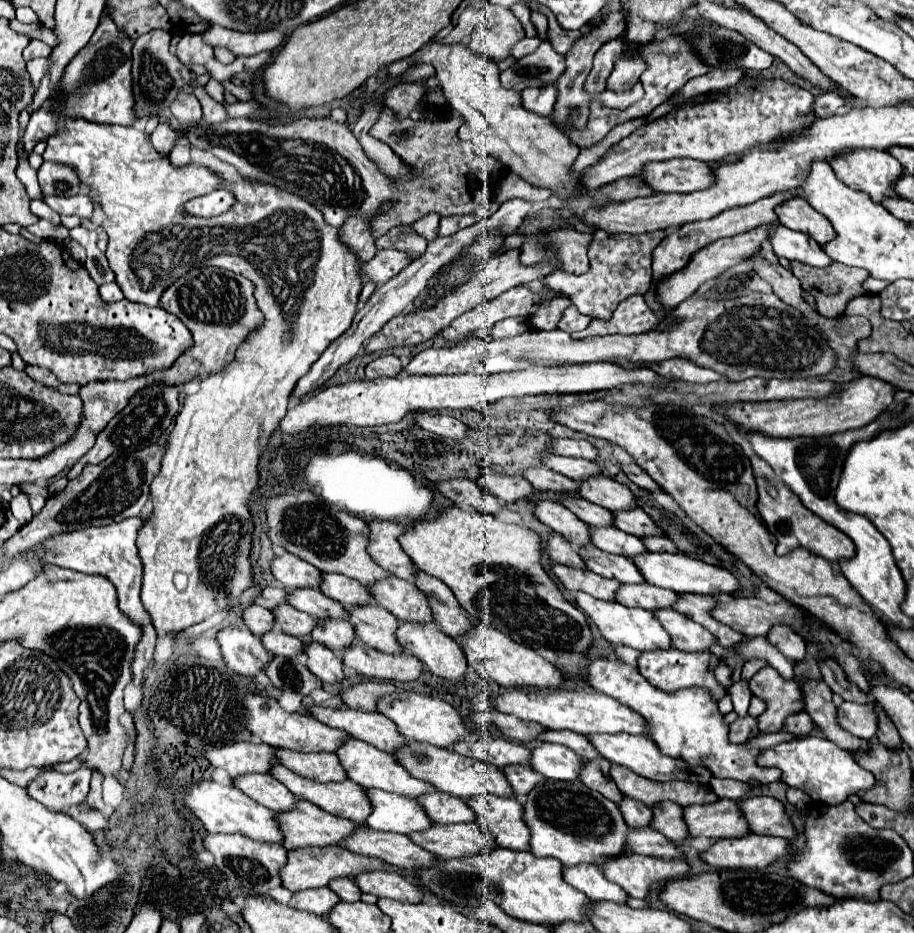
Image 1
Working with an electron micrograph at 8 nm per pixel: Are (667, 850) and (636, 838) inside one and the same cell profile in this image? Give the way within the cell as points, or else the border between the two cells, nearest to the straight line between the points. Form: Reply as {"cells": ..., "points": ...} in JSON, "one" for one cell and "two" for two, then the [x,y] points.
{"cells":"one","points":[[637,848]]}

